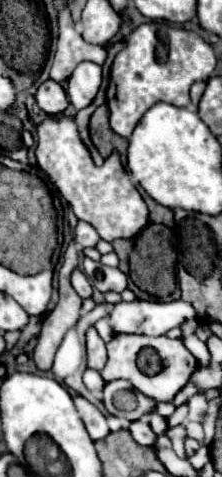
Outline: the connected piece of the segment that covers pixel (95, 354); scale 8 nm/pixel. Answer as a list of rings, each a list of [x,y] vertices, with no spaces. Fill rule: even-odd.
[[[89,328],[85,336],[87,336],[87,360],[89,360],[89,368],[101,370],[101,366],[105,366],[105,358],[107,358],[105,342],[101,340],[101,336],[97,334],[95,328]]]

